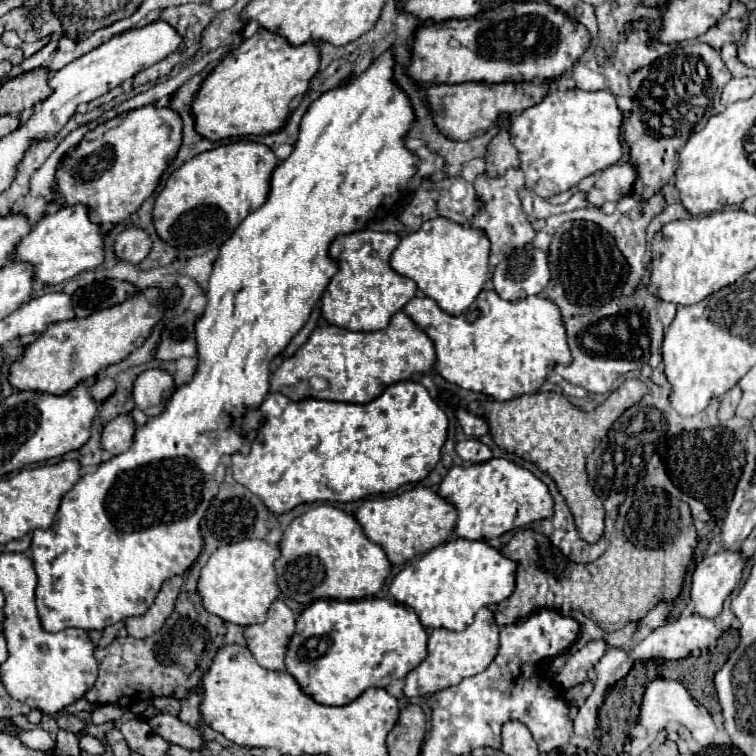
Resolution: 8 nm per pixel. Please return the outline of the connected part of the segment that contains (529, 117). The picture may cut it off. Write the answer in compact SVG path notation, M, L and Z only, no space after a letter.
M551 91L539 105L525 109L511 121L511 133L527 189L549 199L575 187L595 171L615 165L623 155L619 141L621 121L623 115L609 91Z

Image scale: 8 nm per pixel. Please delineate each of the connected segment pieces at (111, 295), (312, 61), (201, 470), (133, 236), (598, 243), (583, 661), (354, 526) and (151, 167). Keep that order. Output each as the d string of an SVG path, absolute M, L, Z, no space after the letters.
M101 279L85 285L73 293L75 317L89 317L95 311L119 305L127 301L133 293L137 293L137 289L129 281L119 279Z
M257 29L257 33L251 39L243 41L237 49L225 55L225 59L209 73L209 77L201 83L201 87L193 95L191 115L195 119L195 131L209 141L247 137L247 135L259 137L279 131L285 125L291 111L295 111L303 101L309 81L317 69L319 69L319 49L315 43L303 43L301 47L291 47L281 35Z
M385 53L381 57L377 57L369 69L365 73L361 73L359 77L349 77L349 83L341 83L337 89L323 93L317 101L311 103L311 107L307 109L307 113L301 119L301 127L299 127L299 135L297 141L293 145L293 153L275 167L273 175L271 175L271 189L267 195L267 201L257 209L251 211L241 225L233 231L233 235L221 245L219 255L213 263L213 271L209 277L209 285L207 285L207 307L203 311L203 315L197 319L195 323L195 339L197 339L197 369L191 377L189 383L181 385L175 389L175 393L169 397L165 409L161 415L149 419L145 425L135 429L135 437L133 437L133 445L127 453L115 455L113 459L101 463L93 473L83 475L71 491L67 491L61 499L55 523L49 529L39 529L33 533L33 541L31 541L31 559L39 577L37 583L37 611L39 611L39 619L45 631L49 633L57 633L69 627L77 627L77 629L97 629L103 631L109 625L115 625L119 621L125 621L129 617L139 617L145 615L147 609L151 607L155 595L159 593L163 581L167 581L173 575L183 575L193 561L199 557L201 549L203 549L203 537L201 537L201 529L199 523L205 517L207 505L211 503L211 499L217 495L219 485L225 477L225 467L223 467L223 455L233 455L233 453L249 453L253 439L257 437L257 429L251 429L249 433L243 431L243 421L245 415L249 411L257 411L261 407L261 403L265 401L265 397L269 395L269 363L283 353L283 349L289 345L289 341L299 333L299 329L305 325L305 321L309 319L315 303L321 299L323 291L327 289L331 277L337 271L337 263L329 257L329 245L331 241L341 235L341 233L353 233L359 227L365 227L367 221L373 215L385 215L387 211L391 211L391 207L399 201L399 197L407 191L409 187L409 179L415 175L419 159L407 151L403 147L403 139L405 133L409 131L411 123L413 123L413 111L409 105L407 95L391 81L393 75L393 57L391 53Z
M131 227L123 233L119 233L115 239L115 245L113 245L115 257L121 263L133 263L133 265L139 265L147 257L149 249L151 249L149 235L137 227Z
M569 221L563 223L553 235L549 247L549 269L551 281L545 287L543 297L553 301L559 307L561 317L565 319L569 315L583 315L595 311L597 307L603 307L609 299L619 295L625 283L627 263L615 247L611 235L605 233L599 225L589 221Z
M603 639L587 643L583 649L579 649L575 655L571 655L567 665L555 677L555 683L561 685L563 689L571 689L571 687L583 683L583 677L587 677L587 671L599 663L599 659L607 653L607 649L609 649L609 645Z
M317 505L285 529L279 543L281 557L275 561L281 595L303 605L315 599L363 599L375 595L385 583L391 563L383 549L371 543L353 515L333 507Z
M147 105L143 109L117 115L115 119L105 121L103 125L89 131L79 143L79 147L61 161L55 173L57 199L63 207L75 203L85 205L89 209L89 219L97 225L123 223L141 207L141 203L147 197L153 195L163 171L167 169L171 157L175 157L179 145L181 145L181 117L169 107L155 109L153 105Z

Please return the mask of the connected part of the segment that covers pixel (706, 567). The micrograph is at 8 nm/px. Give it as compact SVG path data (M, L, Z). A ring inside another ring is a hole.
M719 551L697 563L691 587L697 615L713 619L721 613L723 601L741 581L745 563L747 557L741 551Z

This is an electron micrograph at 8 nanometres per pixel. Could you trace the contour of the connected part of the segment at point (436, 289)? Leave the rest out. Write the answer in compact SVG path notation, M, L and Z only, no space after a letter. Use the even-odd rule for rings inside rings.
M441 217L441 223L423 223L419 231L405 235L391 255L391 267L417 283L449 315L461 315L489 279L489 241L481 231Z

